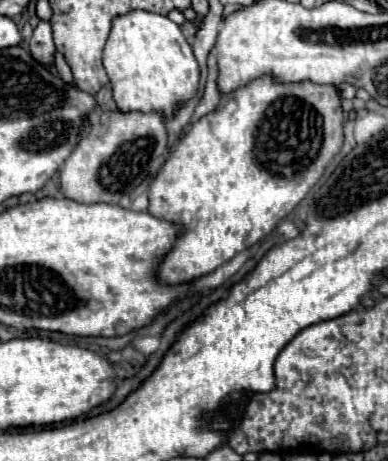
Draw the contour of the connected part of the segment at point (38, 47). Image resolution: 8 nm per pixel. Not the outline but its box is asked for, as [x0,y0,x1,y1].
[29,21,55,65]

